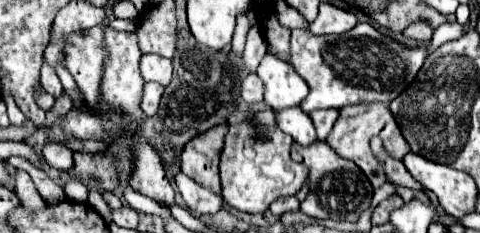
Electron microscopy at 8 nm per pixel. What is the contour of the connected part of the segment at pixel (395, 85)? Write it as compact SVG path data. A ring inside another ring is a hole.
M358 23L340 35L310 35L308 29L292 31L292 65L308 83L310 93L300 103L304 113L314 109L342 109L356 103L390 103L396 99L420 71L424 63L424 47L408 49L384 37L370 23Z

